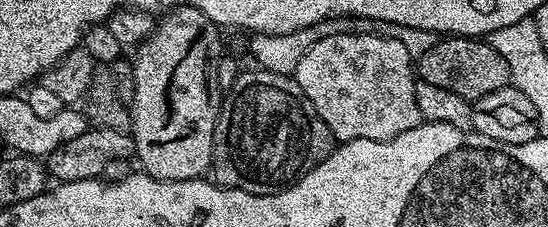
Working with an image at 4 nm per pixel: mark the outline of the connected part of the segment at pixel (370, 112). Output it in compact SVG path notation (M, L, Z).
M337 32L319 38L298 60L294 75L298 88L314 104L314 112L330 128L337 143L350 140L378 140L385 142L402 132L410 132L422 119L416 99L417 75L414 73L414 55L406 52L394 36L383 38L380 34L343 34Z

